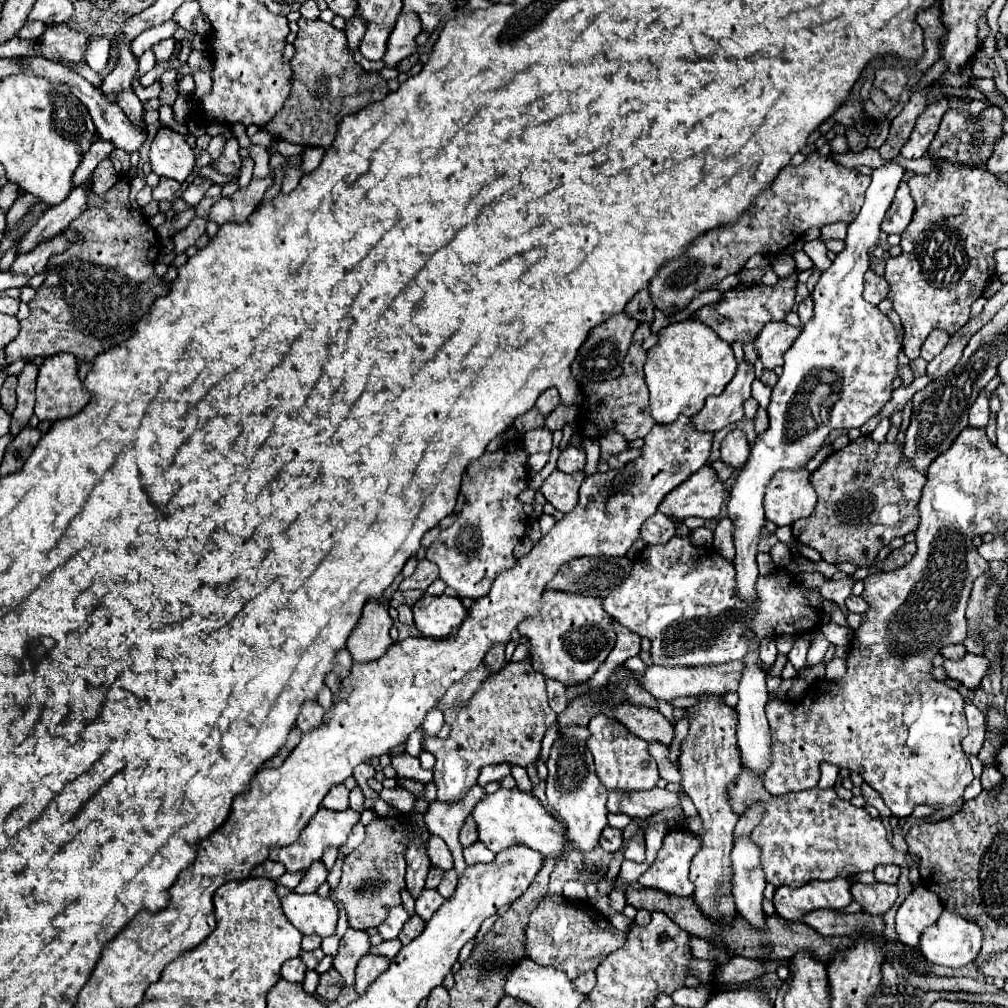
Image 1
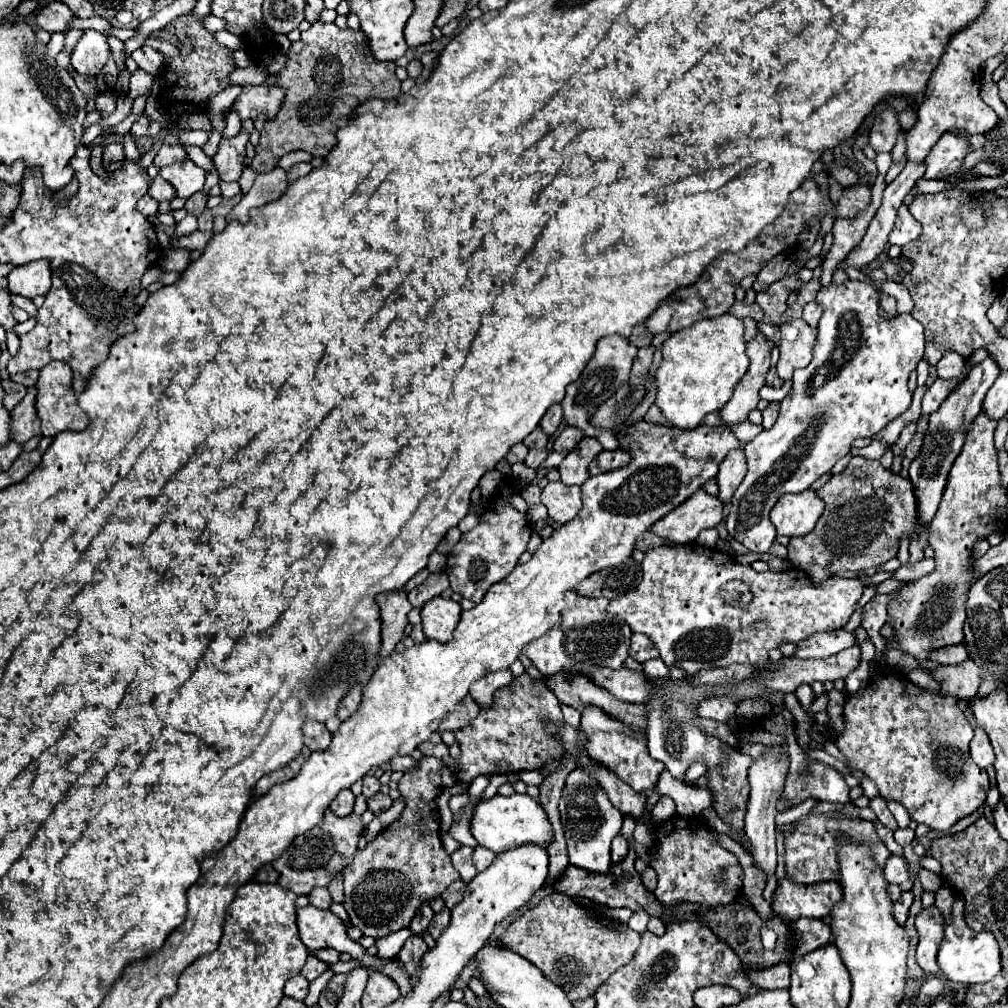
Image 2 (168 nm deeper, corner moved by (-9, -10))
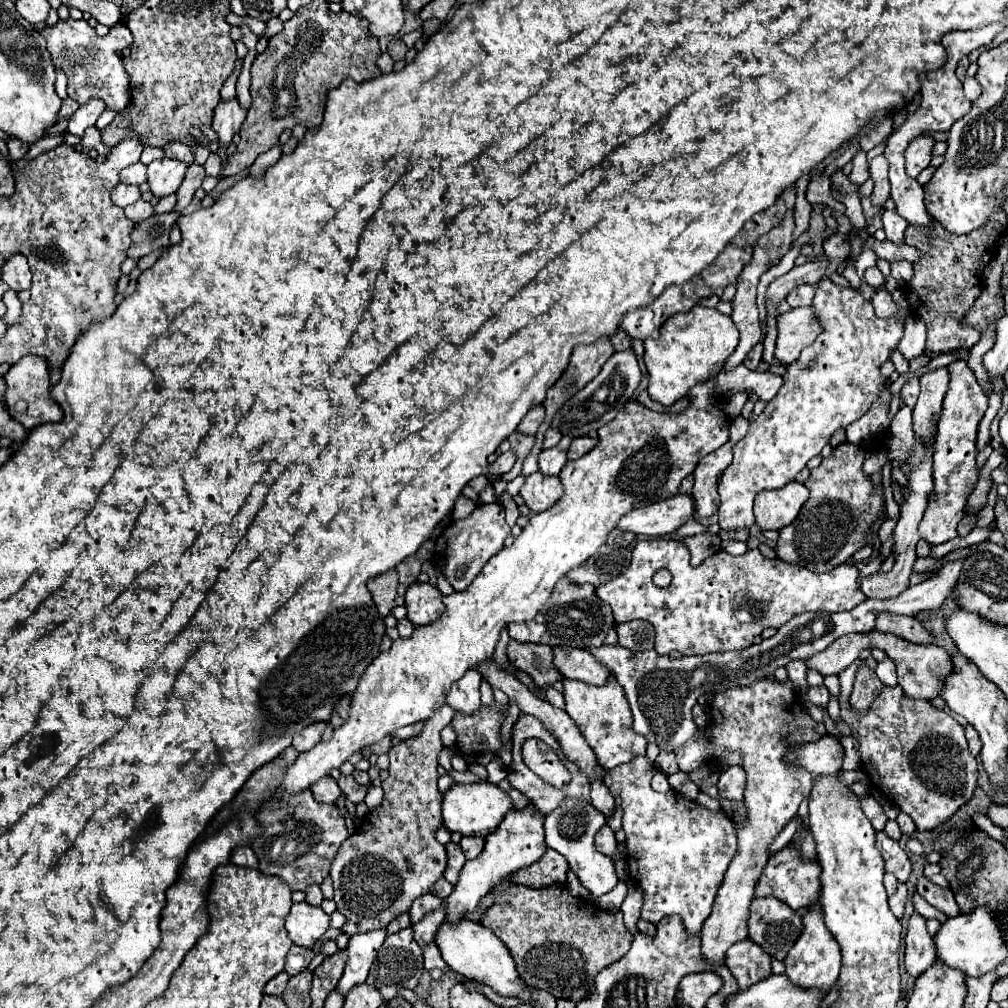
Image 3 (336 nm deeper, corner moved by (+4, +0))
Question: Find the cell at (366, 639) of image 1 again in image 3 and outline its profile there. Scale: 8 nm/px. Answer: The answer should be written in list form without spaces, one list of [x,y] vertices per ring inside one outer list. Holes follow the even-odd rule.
[[[394,570],[380,574],[368,582],[368,590],[374,598],[374,604],[378,608],[380,618],[386,618],[394,610],[394,598],[396,598],[396,586],[398,586],[398,576]]]

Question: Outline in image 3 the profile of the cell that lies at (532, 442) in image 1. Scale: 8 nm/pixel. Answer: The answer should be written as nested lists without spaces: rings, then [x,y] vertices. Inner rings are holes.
[[[508,450],[508,452],[500,454],[500,456],[490,464],[490,474],[506,474],[506,472],[510,472],[512,466],[514,466],[514,462],[516,462],[516,452]]]

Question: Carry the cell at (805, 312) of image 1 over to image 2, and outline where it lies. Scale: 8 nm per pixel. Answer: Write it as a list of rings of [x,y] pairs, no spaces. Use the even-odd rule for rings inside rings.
[[[809,302],[809,304],[805,304],[805,308],[803,308],[803,320],[809,324],[809,326],[817,326],[817,322],[819,322],[819,318],[821,318],[821,306],[817,304],[817,302]]]

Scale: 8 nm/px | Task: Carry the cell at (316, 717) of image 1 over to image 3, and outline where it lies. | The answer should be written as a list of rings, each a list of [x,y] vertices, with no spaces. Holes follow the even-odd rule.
[[[314,722],[310,726],[306,726],[304,730],[296,732],[294,734],[294,740],[292,740],[292,746],[298,750],[298,752],[306,752],[310,748],[314,748],[318,742],[320,742],[320,736],[326,728],[326,722]]]

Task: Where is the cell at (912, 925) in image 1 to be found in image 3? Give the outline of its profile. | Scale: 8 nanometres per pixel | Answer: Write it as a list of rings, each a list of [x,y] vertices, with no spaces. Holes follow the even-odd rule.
[[[912,914],[908,920],[908,934],[906,934],[906,956],[904,966],[910,976],[918,978],[924,974],[934,962],[934,942],[926,930],[926,918],[920,914]]]

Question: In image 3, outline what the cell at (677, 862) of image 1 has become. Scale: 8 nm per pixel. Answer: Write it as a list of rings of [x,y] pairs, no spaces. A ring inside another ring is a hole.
[[[642,756],[606,772],[604,784],[622,796],[628,870],[643,894],[640,918],[658,924],[664,916],[678,914],[686,930],[696,934],[710,916],[724,872],[736,856],[736,828],[724,812],[714,814],[678,792],[654,792],[650,788],[654,774],[656,768]]]

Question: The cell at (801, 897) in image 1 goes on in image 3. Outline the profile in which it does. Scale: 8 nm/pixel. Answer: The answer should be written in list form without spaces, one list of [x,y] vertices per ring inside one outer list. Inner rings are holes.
[[[786,846],[780,852],[776,852],[764,866],[764,872],[756,884],[756,896],[766,898],[774,896],[788,904],[792,910],[808,908],[818,902],[820,896],[820,864],[818,862],[804,862],[800,860],[794,846]]]

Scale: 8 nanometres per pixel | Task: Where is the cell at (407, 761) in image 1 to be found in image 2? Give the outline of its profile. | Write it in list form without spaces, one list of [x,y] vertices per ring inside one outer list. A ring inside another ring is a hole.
[[[399,756],[399,758],[393,758],[389,764],[391,764],[391,770],[407,772],[407,770],[411,770],[417,762],[415,762],[411,756]]]

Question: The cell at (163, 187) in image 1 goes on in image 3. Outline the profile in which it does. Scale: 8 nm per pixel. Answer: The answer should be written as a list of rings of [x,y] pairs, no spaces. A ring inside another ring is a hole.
[[[136,162],[136,164],[132,164],[130,168],[124,168],[124,170],[120,172],[120,180],[126,182],[126,184],[136,184],[136,186],[144,184],[144,182],[148,180],[148,178],[146,178],[146,166],[140,164],[140,162]]]

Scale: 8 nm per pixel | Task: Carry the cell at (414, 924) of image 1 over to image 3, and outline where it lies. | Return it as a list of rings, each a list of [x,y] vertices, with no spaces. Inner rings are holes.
[[[406,928],[384,940],[366,982],[376,986],[386,1000],[392,1000],[400,988],[414,990],[422,970],[422,948],[416,944],[412,928]]]

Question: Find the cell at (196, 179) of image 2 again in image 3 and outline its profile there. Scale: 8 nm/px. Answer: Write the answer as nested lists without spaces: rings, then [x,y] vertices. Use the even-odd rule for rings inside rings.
[[[162,158],[148,164],[148,184],[150,184],[152,194],[156,198],[174,194],[184,180],[186,168],[188,166],[184,162],[172,160],[172,158]]]

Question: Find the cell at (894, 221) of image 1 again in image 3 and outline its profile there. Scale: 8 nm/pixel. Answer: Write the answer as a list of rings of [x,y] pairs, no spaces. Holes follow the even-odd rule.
[[[884,210],[882,212],[882,222],[884,222],[884,232],[886,238],[892,242],[902,242],[904,240],[904,230],[908,228],[908,222],[896,212],[896,210]]]

